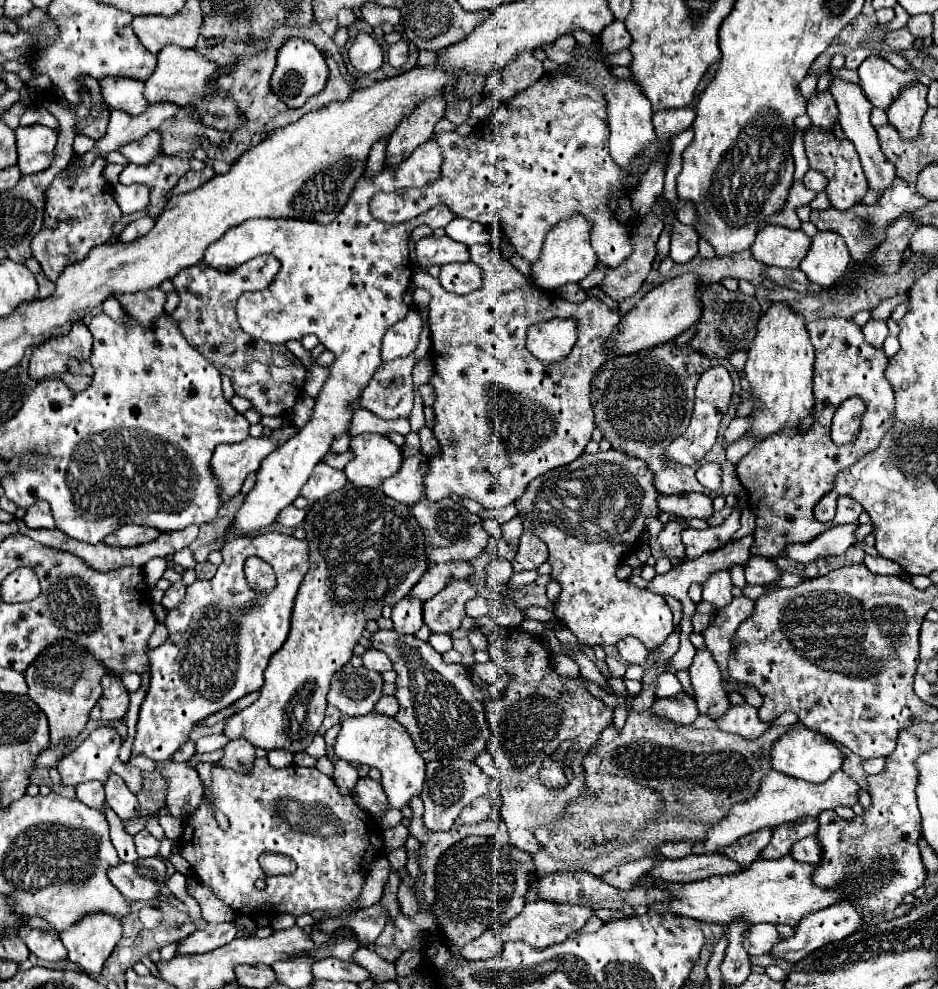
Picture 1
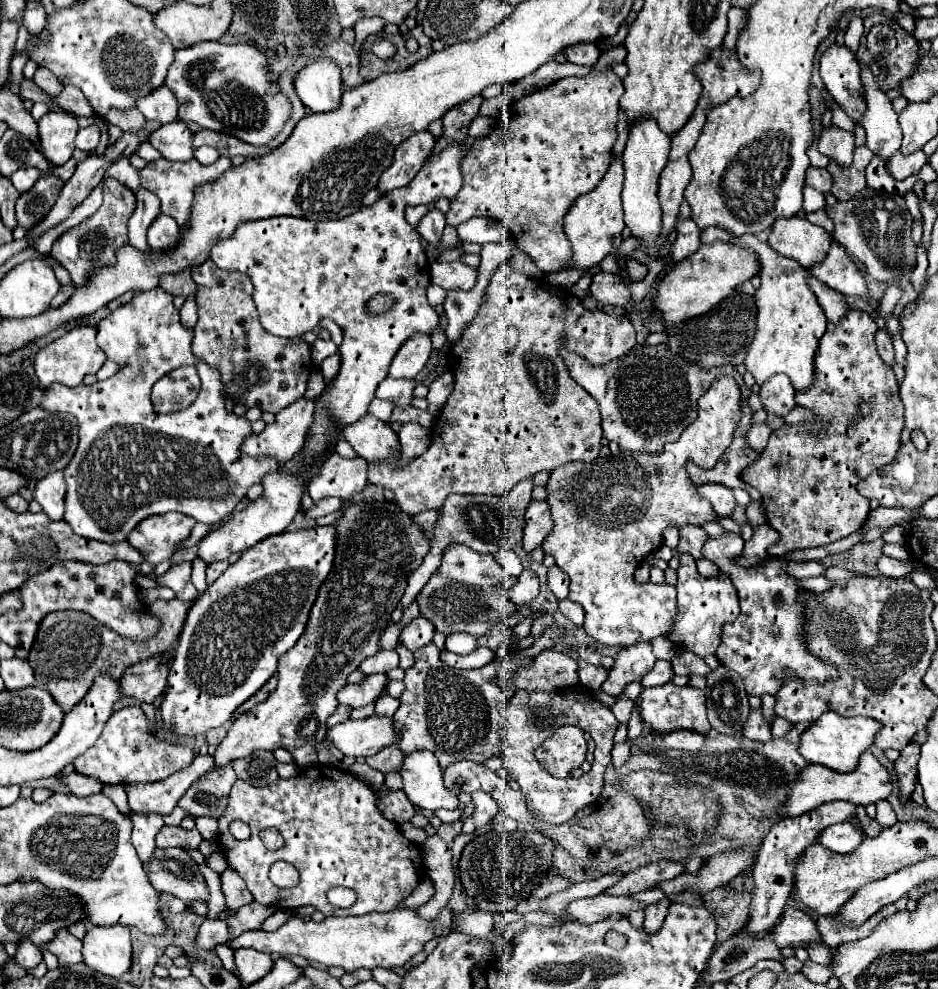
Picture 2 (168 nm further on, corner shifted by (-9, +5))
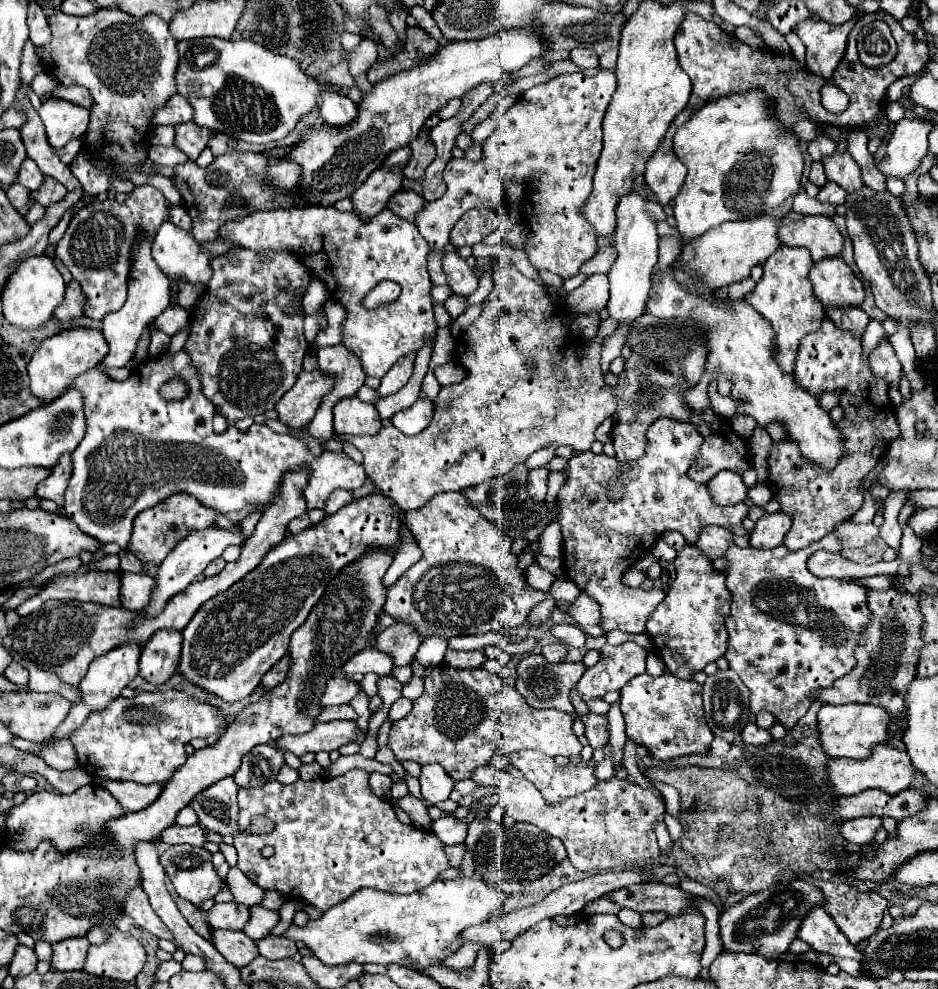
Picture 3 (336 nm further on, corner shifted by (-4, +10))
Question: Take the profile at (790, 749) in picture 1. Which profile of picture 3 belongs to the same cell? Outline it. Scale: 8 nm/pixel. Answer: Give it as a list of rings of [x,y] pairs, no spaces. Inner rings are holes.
[[[823,704],[817,714],[817,724],[819,724],[819,744],[829,758],[863,760],[871,756],[871,748],[875,744],[887,740],[889,714],[883,712],[881,706],[873,704],[843,704],[843,706]]]

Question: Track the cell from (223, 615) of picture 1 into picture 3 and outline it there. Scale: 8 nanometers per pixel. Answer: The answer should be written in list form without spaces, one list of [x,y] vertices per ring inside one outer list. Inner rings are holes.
[[[371,494],[349,502],[343,510],[325,516],[323,522],[313,524],[299,534],[287,534],[287,540],[283,540],[283,544],[275,544],[275,548],[271,548],[271,552],[267,552],[267,556],[259,562],[255,572],[243,576],[243,580],[227,588],[227,592],[213,596],[207,600],[207,604],[203,604],[203,608],[199,608],[199,612],[195,612],[191,622],[181,632],[183,646],[179,658],[179,674],[227,704],[247,698],[259,686],[261,676],[287,654],[291,634],[307,620],[307,614],[325,592],[327,582],[343,566],[363,556],[367,546],[393,548],[397,544],[399,528],[401,522],[395,514],[393,500],[381,494]]]

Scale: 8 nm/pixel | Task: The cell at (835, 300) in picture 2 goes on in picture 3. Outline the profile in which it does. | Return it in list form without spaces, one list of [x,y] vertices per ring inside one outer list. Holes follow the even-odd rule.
[[[827,308],[825,310],[827,318],[831,318],[839,328],[851,330],[855,334],[865,332],[865,326],[869,324],[869,316],[859,308]]]

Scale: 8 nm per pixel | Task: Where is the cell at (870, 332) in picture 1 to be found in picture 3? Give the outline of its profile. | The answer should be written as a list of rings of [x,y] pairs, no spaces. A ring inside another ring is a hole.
[[[881,338],[877,348],[869,354],[869,364],[871,364],[873,374],[885,378],[889,384],[893,380],[901,378],[901,364],[899,364],[899,360],[895,356],[895,350],[889,344],[887,338]]]

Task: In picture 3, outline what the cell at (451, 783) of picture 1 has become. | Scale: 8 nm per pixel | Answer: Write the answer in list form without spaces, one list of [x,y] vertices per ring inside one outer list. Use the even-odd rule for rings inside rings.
[[[491,764],[483,768],[475,768],[475,772],[471,772],[471,780],[475,784],[493,786],[497,790],[495,796],[499,802],[505,804],[506,808],[503,819],[505,828],[511,828],[517,822],[527,822],[559,838],[565,844],[571,864],[578,871],[596,874],[609,872],[606,870],[643,869],[641,870],[643,882],[655,880],[653,874],[647,870],[649,868],[645,867],[645,862],[659,856],[653,824],[657,820],[663,820],[665,804],[651,790],[643,790],[641,786],[621,778],[611,778],[609,782],[599,782],[595,788],[579,796],[549,806],[543,800],[541,792],[529,780],[513,778],[505,770],[497,770]]]

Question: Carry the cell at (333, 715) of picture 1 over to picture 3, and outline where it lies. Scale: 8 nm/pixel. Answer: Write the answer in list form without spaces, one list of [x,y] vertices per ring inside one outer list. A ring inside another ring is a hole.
[[[341,704],[341,706],[327,706],[321,710],[319,718],[321,722],[331,722],[331,720],[355,720],[357,714],[349,704]]]

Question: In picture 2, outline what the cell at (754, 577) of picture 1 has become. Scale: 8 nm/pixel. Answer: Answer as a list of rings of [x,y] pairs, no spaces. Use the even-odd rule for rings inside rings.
[[[790,561],[788,565],[788,573],[792,577],[818,577],[818,575],[824,575],[826,567],[818,561]]]

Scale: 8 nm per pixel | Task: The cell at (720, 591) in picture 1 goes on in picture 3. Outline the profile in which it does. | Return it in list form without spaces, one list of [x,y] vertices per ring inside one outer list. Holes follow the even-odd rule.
[[[685,546],[677,552],[675,572],[677,576],[669,586],[665,600],[647,620],[647,634],[667,664],[667,670],[681,680],[691,680],[695,672],[701,672],[709,662],[715,662],[727,650],[725,618],[731,594],[725,586],[723,572],[713,570],[711,562],[693,546]]]

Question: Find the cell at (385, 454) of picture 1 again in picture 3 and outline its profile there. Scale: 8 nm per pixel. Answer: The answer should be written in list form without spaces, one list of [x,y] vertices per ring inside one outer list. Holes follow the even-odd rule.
[[[357,396],[341,400],[333,408],[335,432],[345,436],[375,436],[381,430],[381,418],[375,406],[361,402]]]

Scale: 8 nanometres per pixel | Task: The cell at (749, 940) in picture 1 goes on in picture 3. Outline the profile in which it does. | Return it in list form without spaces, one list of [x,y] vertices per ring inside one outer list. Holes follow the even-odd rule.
[[[815,908],[807,920],[799,926],[799,940],[807,942],[815,952],[825,952],[831,956],[845,956],[845,958],[855,958],[863,960],[861,952],[847,942],[847,938],[837,930],[835,922],[823,908]]]

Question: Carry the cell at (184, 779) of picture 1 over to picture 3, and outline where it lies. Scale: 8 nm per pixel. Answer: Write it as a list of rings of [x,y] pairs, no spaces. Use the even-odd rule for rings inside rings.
[[[223,778],[205,788],[191,800],[191,808],[199,816],[199,822],[217,834],[237,832],[237,784],[233,778]]]

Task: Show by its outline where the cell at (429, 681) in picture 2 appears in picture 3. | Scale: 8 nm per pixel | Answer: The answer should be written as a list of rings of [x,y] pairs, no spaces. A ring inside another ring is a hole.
[[[425,666],[425,692],[413,700],[411,712],[393,722],[387,746],[399,762],[437,762],[453,780],[469,778],[471,770],[489,764],[495,754],[541,750],[547,756],[581,754],[573,734],[573,718],[561,710],[535,710],[523,696],[501,684],[495,672],[485,668],[457,670],[451,666]]]

